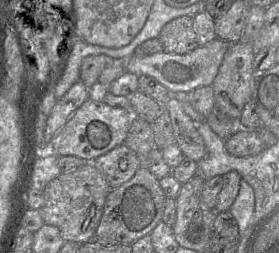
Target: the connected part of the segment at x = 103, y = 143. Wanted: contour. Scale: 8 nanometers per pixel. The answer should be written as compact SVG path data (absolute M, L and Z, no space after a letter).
M86 100L51 141L52 153L57 156L75 156L85 162L109 152L124 143L133 121L133 110L114 108L100 100Z

